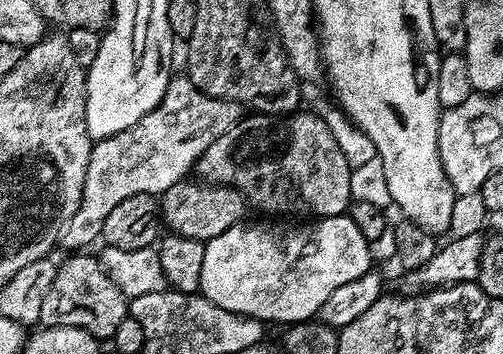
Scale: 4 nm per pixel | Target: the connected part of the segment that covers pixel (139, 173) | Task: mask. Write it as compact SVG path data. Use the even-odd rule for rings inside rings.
M185 75L170 76L169 86L161 102L150 113L143 115L143 119L139 119L135 127L127 127L127 131L119 131L110 137L102 137L94 144L87 163L81 202L75 215L71 215L69 224L61 231L60 248L69 249L65 251L81 251L84 250L81 249L84 245L91 244L93 240L96 242L101 236L101 228L107 215L111 215L111 211L119 207L123 199L131 199L131 195L140 193L160 195L167 191L167 187L175 187L175 183L186 180L198 159L203 155L203 151L207 151L210 143L219 139L219 135L223 135L232 125L242 120L241 109L242 106L236 101L209 97L203 91L196 89Z

